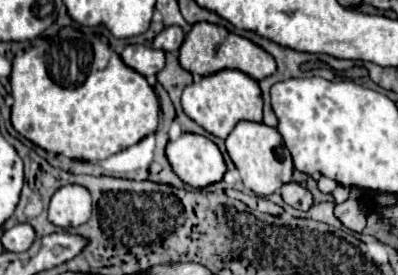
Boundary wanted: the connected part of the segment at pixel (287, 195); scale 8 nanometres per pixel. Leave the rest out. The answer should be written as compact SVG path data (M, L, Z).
M286 183L282 187L282 199L286 205L296 207L300 211L308 211L312 207L312 195L306 187L298 185L298 183Z

